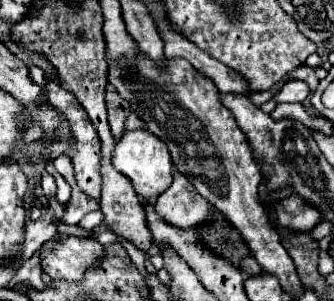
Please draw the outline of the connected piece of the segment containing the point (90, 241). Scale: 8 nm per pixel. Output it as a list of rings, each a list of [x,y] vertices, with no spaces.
[[[64,236],[56,248],[40,248],[40,266],[50,278],[78,280],[90,262],[98,262],[102,258],[102,250],[104,246],[94,238]]]

